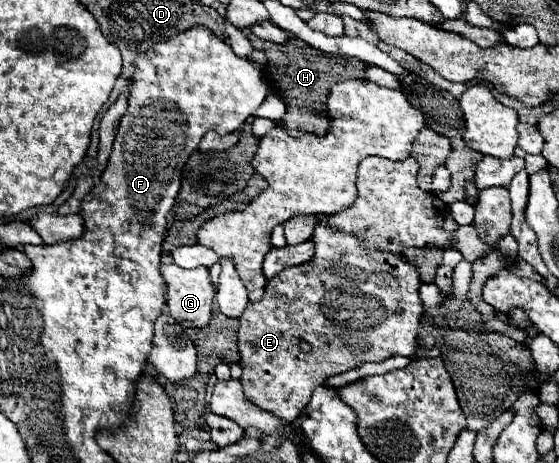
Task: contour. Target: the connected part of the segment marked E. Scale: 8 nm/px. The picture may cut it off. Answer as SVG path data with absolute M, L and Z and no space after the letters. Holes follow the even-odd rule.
M320 219L318 227L314 229L314 243L316 243L316 253L310 261L302 263L302 265L294 265L284 269L282 273L278 273L276 277L266 281L266 289L264 289L264 297L260 301L250 301L240 317L240 329L238 329L238 351L240 351L240 367L242 367L242 387L246 397L256 403L262 409L268 409L270 413L274 413L280 419L296 419L300 415L300 411L310 403L312 391L318 385L324 385L324 379L336 373L344 373L348 369L356 369L368 361L386 361L394 355L404 355L404 357L412 357L412 351L416 349L416 331L418 331L418 323L420 323L420 297L418 297L418 289L420 289L420 277L418 271L414 269L414 265L408 265L408 261L402 255L388 255L384 251L376 251L376 247L366 247L364 243L360 243L358 239L354 239L352 235L344 235L338 231L332 231L326 223L326 219ZM300 339L308 339L308 343L312 345L310 353L304 353L298 347Z

